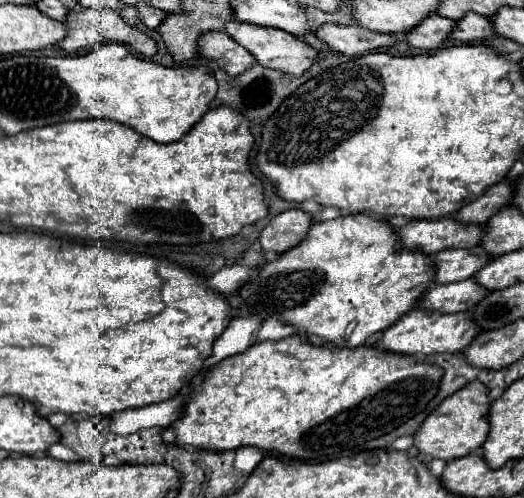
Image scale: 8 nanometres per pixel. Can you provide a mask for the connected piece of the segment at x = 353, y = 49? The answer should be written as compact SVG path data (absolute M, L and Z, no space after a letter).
M323 24L315 30L315 36L323 40L327 46L331 46L335 52L341 52L345 56L361 56L365 52L377 48L389 48L395 44L395 38L391 34L371 32L361 28L359 24L351 26Z

